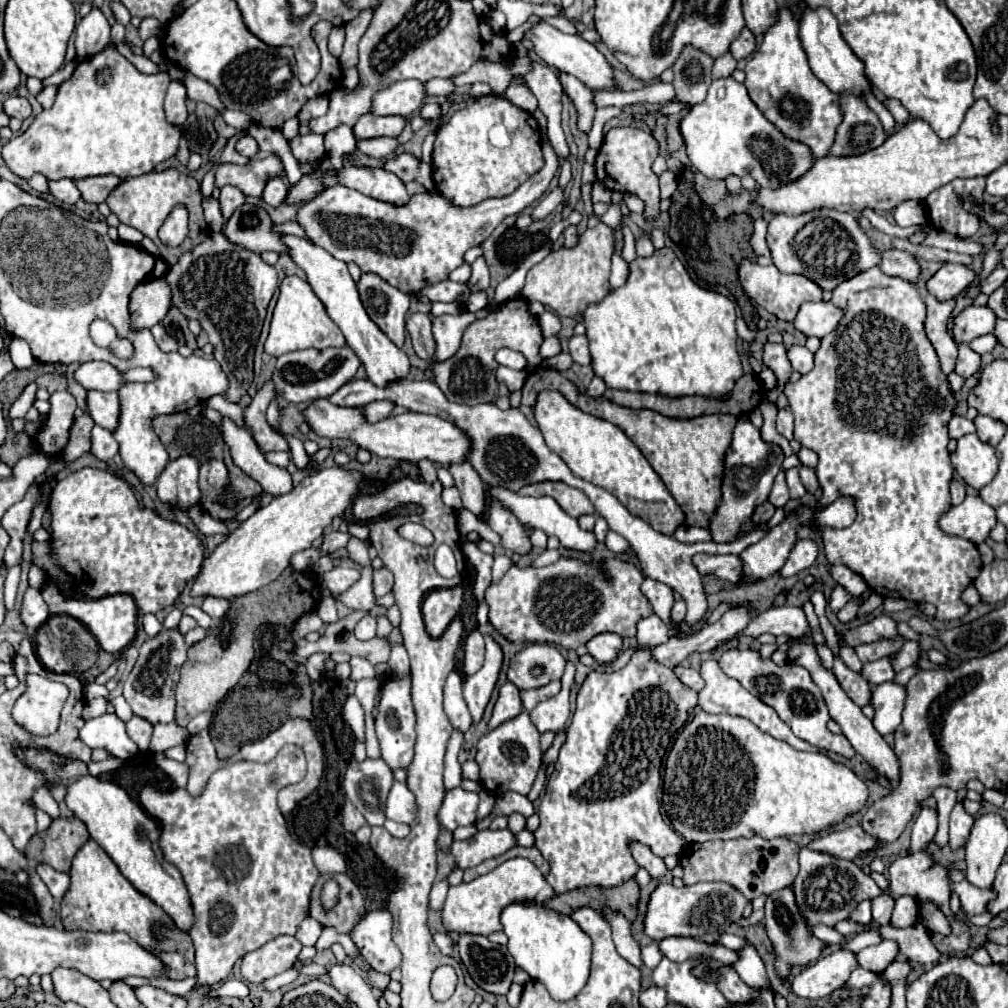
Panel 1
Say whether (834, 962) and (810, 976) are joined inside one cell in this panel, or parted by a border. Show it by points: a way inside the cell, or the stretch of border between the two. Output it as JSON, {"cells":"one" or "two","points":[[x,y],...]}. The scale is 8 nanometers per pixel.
{"cells":"one","points":[[821,970]]}

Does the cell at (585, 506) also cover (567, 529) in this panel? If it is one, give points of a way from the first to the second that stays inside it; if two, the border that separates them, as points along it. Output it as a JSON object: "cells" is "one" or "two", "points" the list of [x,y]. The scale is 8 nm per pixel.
{"cells":"two","points":[[518,492],[522,496],[552,497],[567,515],[577,518]]}

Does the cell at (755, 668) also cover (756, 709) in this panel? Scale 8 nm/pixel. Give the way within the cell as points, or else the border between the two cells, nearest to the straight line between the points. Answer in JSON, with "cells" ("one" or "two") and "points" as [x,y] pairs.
{"cells":"two","points":[[717,659],[721,669],[729,677],[739,681],[751,695],[759,697],[763,703],[772,707],[791,729]]}

